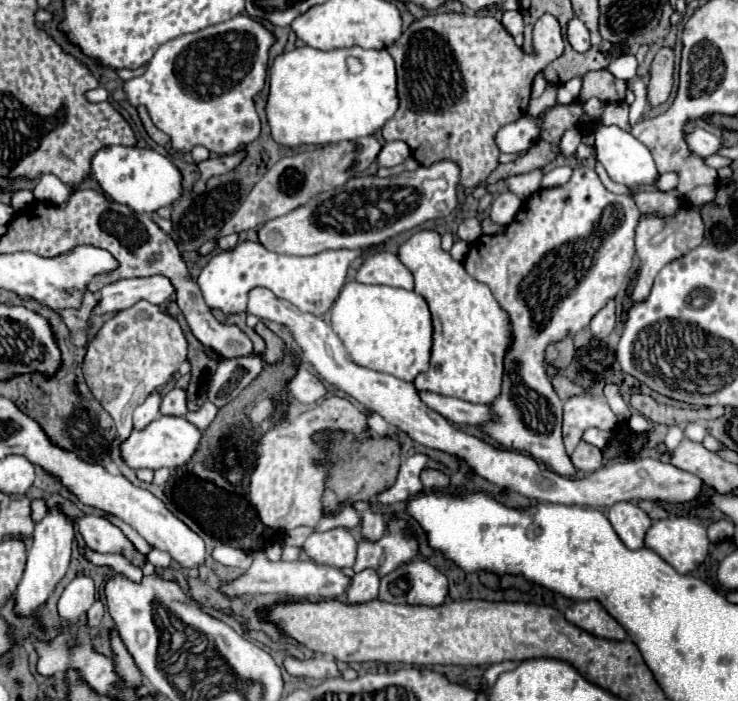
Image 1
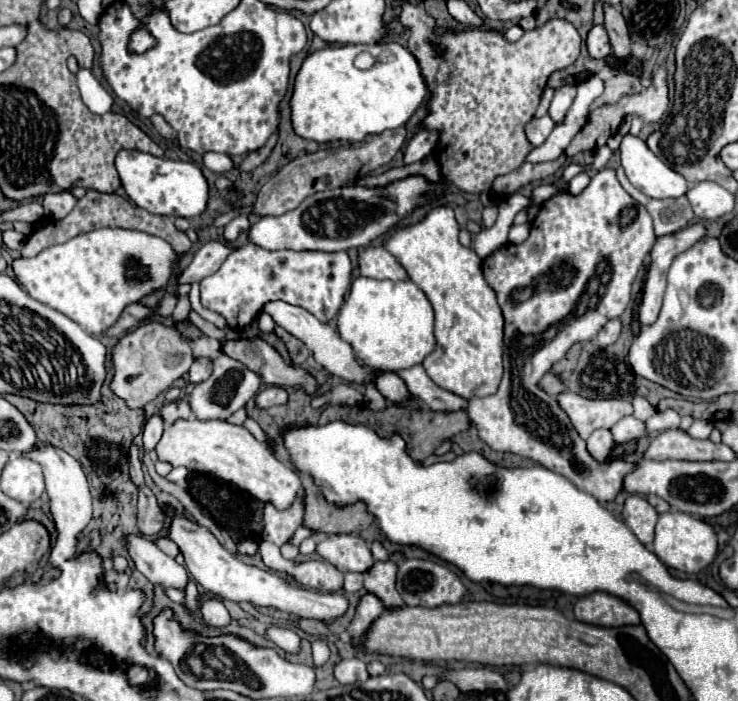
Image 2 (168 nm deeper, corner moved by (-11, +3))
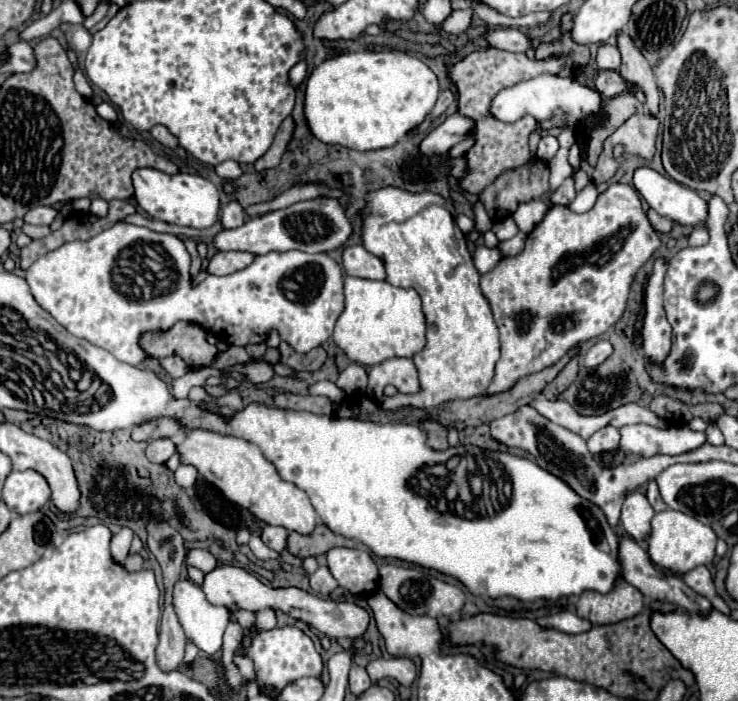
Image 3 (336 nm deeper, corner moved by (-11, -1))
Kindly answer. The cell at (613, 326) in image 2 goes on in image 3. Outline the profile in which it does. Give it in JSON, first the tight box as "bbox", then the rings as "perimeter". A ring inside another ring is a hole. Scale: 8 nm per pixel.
{"bbox":[583,339,613,369],"perimeter":[[[601,339],[601,341],[597,341],[597,343],[587,351],[587,355],[585,355],[585,359],[583,359],[583,365],[589,367],[589,369],[593,369],[593,367],[601,365],[611,353],[613,353],[611,343],[605,341],[605,339]]]}

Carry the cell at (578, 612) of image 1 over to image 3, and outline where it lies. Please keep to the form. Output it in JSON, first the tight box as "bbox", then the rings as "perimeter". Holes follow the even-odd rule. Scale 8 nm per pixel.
{"bbox":[577,577,643,625],"perimeter":[[[617,577],[609,593],[585,591],[577,601],[577,615],[593,625],[609,625],[635,617],[643,607],[641,591],[629,585],[623,577]]]}

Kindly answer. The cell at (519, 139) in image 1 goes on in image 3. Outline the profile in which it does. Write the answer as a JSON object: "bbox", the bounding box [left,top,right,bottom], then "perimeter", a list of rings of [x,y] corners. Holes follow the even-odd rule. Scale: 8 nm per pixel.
{"bbox":[537,135,559,161],"perimeter":[[[549,135],[547,137],[541,137],[539,149],[537,149],[537,157],[543,159],[543,161],[551,161],[555,157],[557,149],[559,149],[559,143],[557,143],[555,137],[549,137]]]}

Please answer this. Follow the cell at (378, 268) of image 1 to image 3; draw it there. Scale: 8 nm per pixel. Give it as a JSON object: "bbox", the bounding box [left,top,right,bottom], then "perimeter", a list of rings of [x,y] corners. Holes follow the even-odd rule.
{"bbox":[343,245,385,279],"perimeter":[[[351,245],[343,249],[343,269],[351,277],[385,279],[383,263],[369,251],[365,251],[361,245]]]}

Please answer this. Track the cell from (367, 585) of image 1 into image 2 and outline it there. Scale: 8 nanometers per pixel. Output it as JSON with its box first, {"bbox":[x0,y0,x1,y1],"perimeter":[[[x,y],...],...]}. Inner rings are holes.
{"bbox":[347,591,385,639],"perimeter":[[[367,591],[367,593],[359,599],[359,605],[357,605],[357,609],[355,609],[357,613],[355,613],[355,617],[353,617],[353,621],[351,621],[349,629],[347,629],[349,637],[351,637],[351,639],[361,637],[361,635],[369,629],[371,621],[381,615],[383,609],[385,609],[385,607],[383,607],[383,601],[381,601],[375,593]]]}

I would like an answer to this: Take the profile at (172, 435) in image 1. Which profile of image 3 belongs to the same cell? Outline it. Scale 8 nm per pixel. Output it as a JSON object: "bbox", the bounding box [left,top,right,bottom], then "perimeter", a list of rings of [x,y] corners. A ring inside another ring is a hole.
{"bbox":[177,429,319,535],"perimeter":[[[195,429],[187,433],[181,445],[177,445],[177,451],[183,463],[191,463],[199,471],[199,475],[213,483],[229,501],[243,509],[249,509],[259,521],[285,527],[287,531],[297,531],[301,535],[311,535],[319,525],[317,513],[311,507],[307,493],[293,483],[279,479],[279,475],[275,475],[275,467],[271,467],[271,463],[263,459],[259,447],[255,447],[253,443]]]}

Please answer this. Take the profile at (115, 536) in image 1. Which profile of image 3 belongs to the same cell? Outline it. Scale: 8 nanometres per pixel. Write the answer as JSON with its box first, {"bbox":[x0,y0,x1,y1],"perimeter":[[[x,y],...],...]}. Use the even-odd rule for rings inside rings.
{"bbox":[175,579,231,657],"perimeter":[[[189,579],[179,581],[175,585],[175,613],[179,617],[179,623],[185,631],[187,641],[197,645],[197,649],[203,651],[207,657],[215,657],[223,649],[223,633],[225,633],[225,627],[231,621],[231,611],[223,605],[211,605],[205,599],[205,593],[199,585],[195,585]]]}

